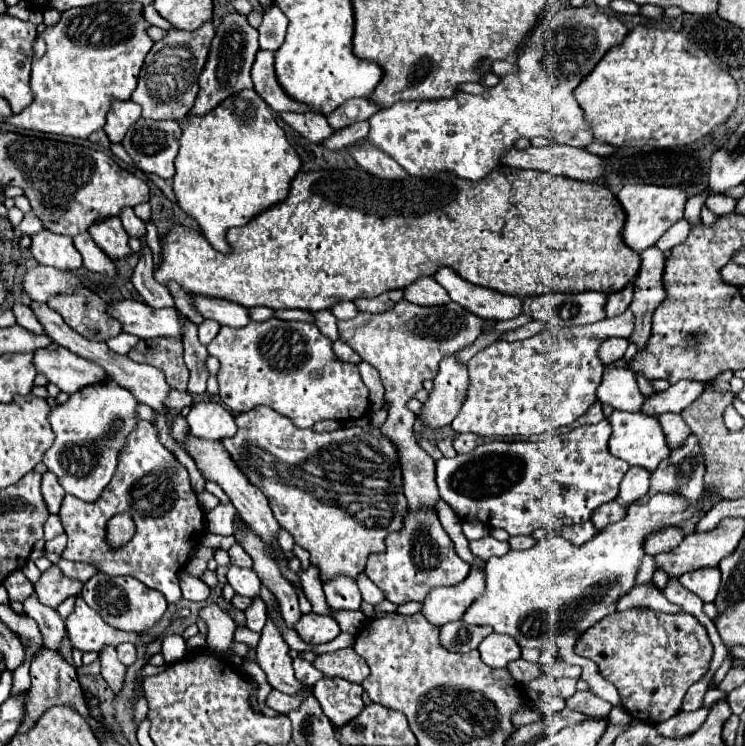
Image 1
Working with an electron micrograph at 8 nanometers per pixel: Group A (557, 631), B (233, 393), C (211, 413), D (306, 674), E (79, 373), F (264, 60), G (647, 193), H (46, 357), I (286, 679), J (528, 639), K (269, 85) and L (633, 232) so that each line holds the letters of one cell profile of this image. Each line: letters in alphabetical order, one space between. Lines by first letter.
A J
B
C
D
E H
F K
G L
I

